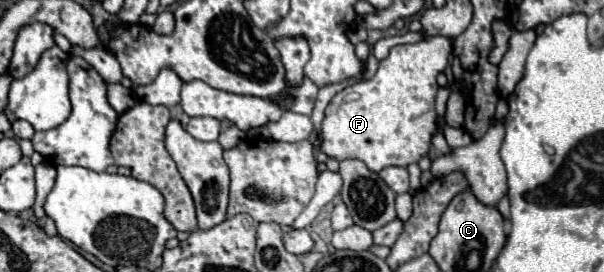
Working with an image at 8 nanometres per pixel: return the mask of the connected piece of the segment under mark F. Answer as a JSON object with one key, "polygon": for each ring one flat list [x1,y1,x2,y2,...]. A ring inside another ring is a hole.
{"polygon":[[430,37,414,45,396,45,390,55,380,61,376,75,370,81,360,81,334,95,328,103,322,121,322,151,338,161,360,159,372,171,382,171,392,165,406,167,418,163,420,157,428,153,430,137,436,131,436,109,434,99,438,91,436,77,448,65,448,55,452,51,452,41,446,37]]}

